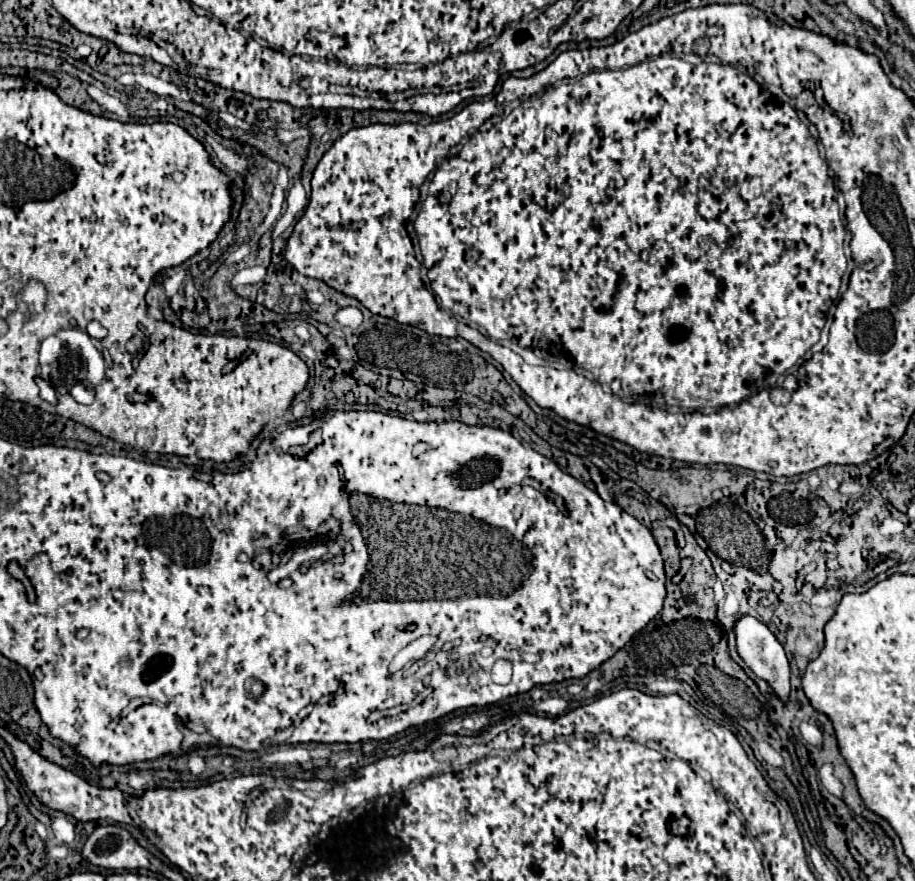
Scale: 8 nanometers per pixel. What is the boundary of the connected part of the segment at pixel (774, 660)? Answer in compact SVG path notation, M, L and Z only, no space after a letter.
M743 616L737 622L735 632L741 658L785 700L789 694L789 662L781 642L761 620L753 616Z

